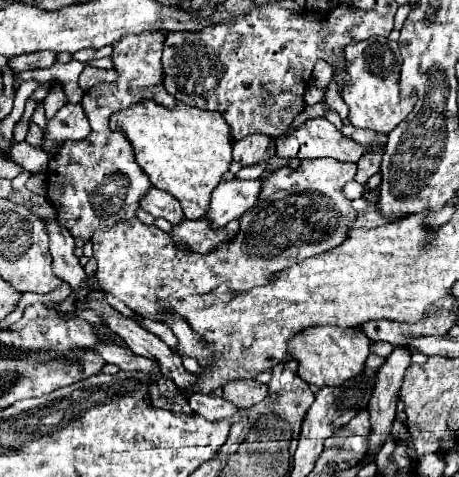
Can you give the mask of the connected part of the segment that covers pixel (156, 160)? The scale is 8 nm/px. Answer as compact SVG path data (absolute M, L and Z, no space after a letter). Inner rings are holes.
M142 100L116 112L110 126L126 132L136 162L148 174L152 186L170 192L180 202L188 220L206 218L210 210L210 194L232 164L230 126L220 112L198 110L186 104L164 108L152 100Z

